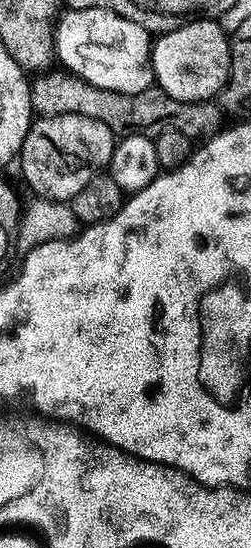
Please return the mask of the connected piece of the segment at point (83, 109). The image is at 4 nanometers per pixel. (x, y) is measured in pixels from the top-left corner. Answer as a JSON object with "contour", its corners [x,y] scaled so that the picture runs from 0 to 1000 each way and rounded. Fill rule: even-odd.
{"contour":[[[175,131],[124,144],[127,197],[147,210],[307,208],[359,212],[359,219],[406,219],[450,246],[586,245],[625,248],[649,237],[689,237],[733,252],[825,255],[873,245],[896,228],[896,210],[857,184],[729,186],[661,175],[633,161],[594,161],[546,172],[490,172],[422,161],[390,161],[315,139],[259,139],[251,133]],[[880,208],[880,210],[876,210]],[[892,214],[892,215],[888,215]],[[892,223],[892,224],[888,224]]]}

